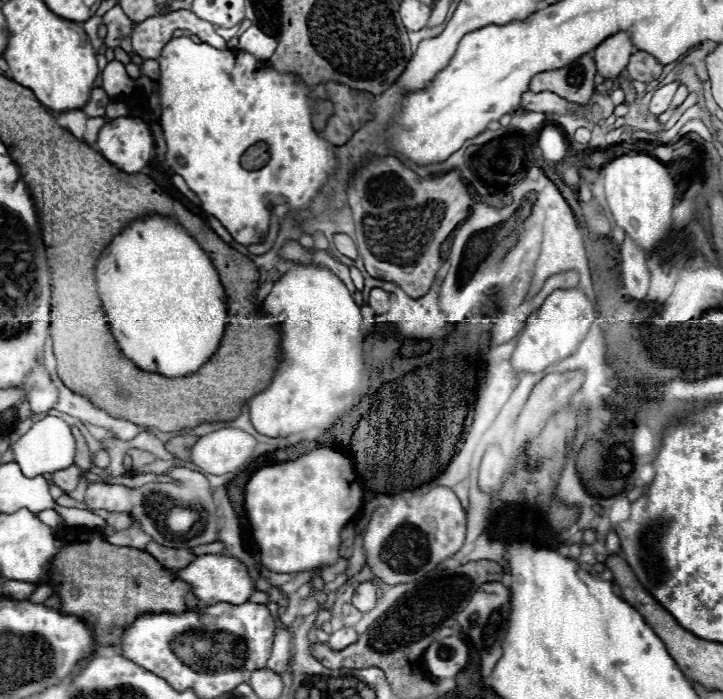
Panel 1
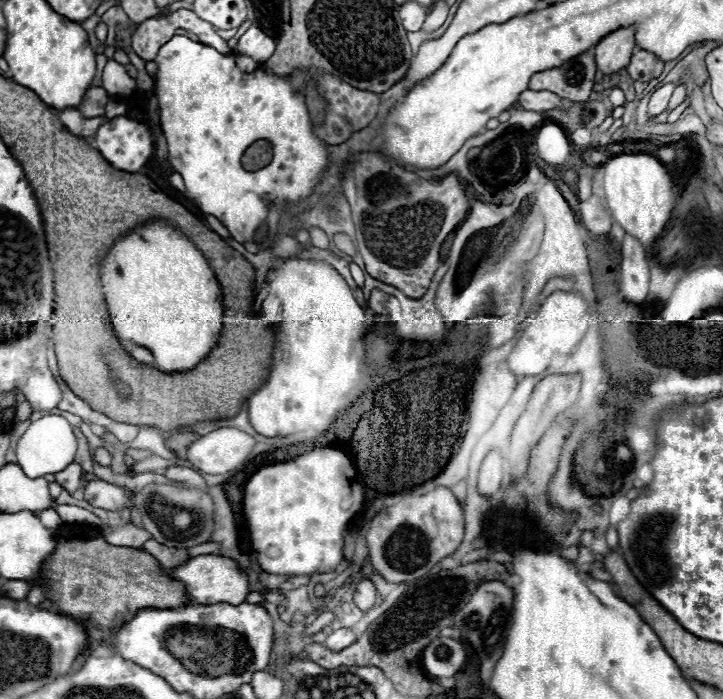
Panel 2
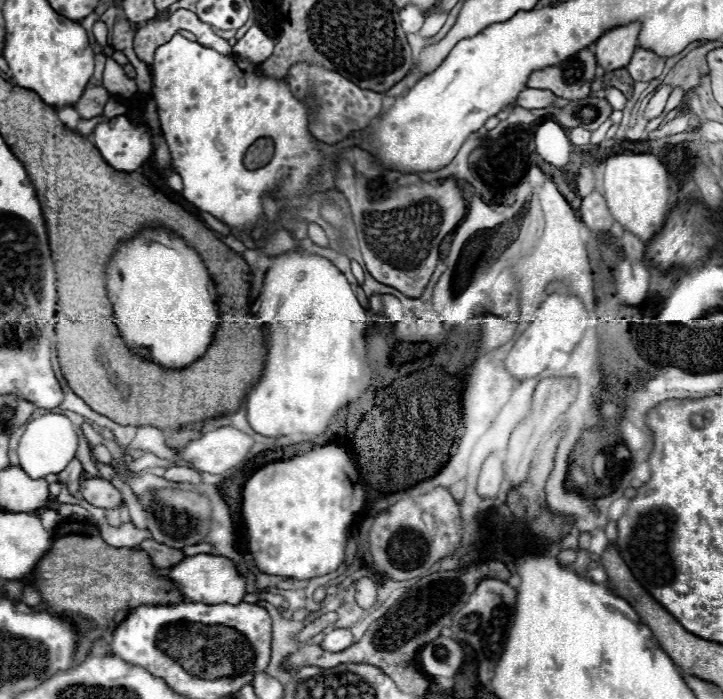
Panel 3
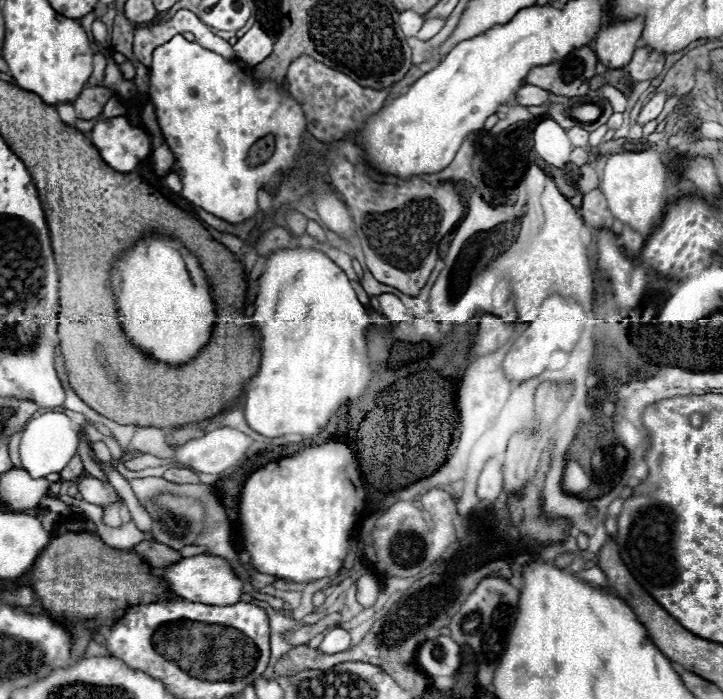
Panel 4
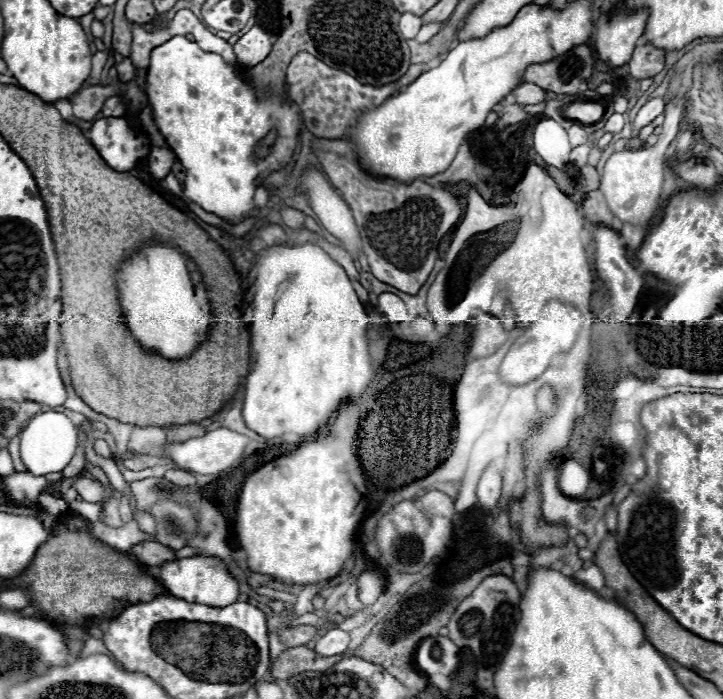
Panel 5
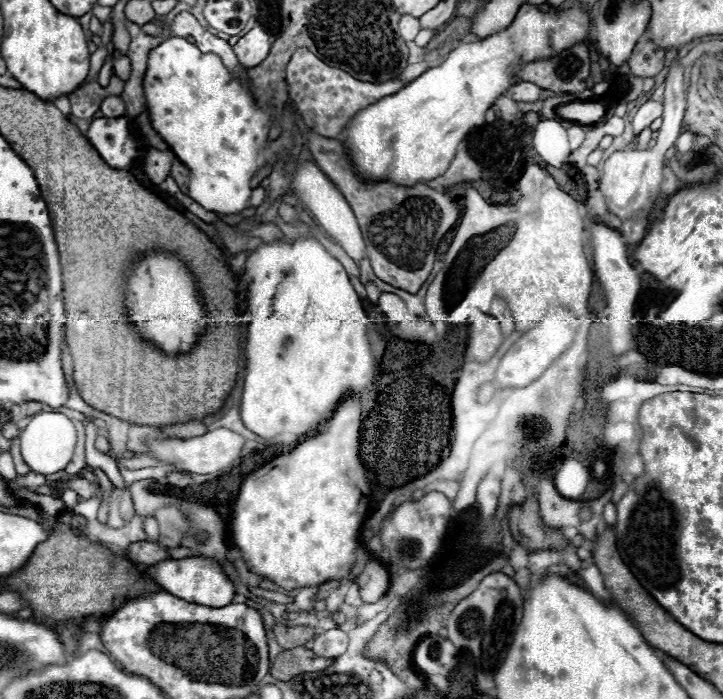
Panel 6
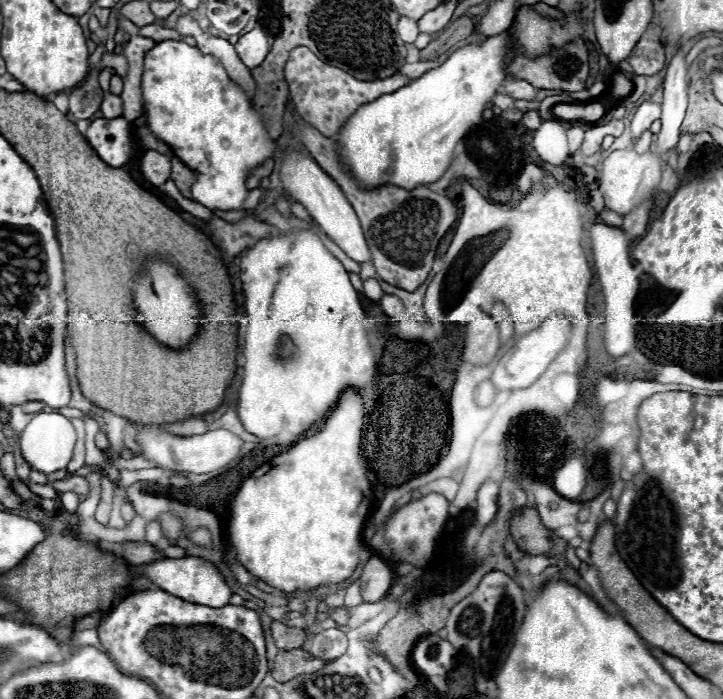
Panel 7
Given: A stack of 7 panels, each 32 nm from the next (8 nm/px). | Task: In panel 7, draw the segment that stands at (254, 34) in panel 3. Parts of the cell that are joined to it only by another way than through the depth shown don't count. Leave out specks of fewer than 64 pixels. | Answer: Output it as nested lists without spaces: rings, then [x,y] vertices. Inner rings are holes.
[[[256,26],[252,32],[240,36],[240,40],[234,46],[236,46],[240,60],[250,70],[254,70],[256,66],[260,66],[264,62],[264,58],[268,54],[268,36],[260,26]]]

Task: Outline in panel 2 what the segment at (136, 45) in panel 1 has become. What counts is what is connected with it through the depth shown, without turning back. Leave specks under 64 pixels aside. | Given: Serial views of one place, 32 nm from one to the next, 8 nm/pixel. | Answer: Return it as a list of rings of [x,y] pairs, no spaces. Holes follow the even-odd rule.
[[[184,8],[176,10],[174,14],[168,14],[164,18],[150,18],[146,22],[138,24],[138,28],[136,28],[134,36],[132,36],[132,48],[142,60],[150,62],[150,60],[156,58],[158,48],[162,44],[166,44],[174,36],[174,32],[178,28],[196,34],[202,44],[212,46],[222,54],[232,52],[230,46],[226,44],[226,40],[216,34],[212,24],[200,20],[194,12],[184,10]]]

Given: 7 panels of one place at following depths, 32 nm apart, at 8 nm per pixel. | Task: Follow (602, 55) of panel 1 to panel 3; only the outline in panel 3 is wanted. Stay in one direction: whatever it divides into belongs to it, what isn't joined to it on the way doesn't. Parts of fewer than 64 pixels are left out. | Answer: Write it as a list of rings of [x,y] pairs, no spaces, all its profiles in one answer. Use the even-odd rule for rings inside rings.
[[[640,22],[614,26],[602,32],[602,36],[594,42],[598,64],[604,66],[606,70],[624,68],[630,62],[632,52],[636,50],[638,34],[640,34]]]

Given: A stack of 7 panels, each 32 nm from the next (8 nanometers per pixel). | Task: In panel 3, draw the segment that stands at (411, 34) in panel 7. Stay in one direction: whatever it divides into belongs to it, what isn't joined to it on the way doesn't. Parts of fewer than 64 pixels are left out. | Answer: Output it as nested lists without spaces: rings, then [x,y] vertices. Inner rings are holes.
[[[408,6],[408,8],[400,10],[400,20],[402,20],[402,28],[404,28],[406,34],[416,34],[422,28],[424,18],[426,18],[426,14],[420,12],[414,6]]]

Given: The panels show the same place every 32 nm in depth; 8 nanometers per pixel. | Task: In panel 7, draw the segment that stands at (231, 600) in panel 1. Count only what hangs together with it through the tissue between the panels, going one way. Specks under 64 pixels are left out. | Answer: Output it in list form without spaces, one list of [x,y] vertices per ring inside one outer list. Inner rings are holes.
[[[184,556],[184,558],[162,558],[156,562],[150,562],[144,566],[146,568],[146,578],[160,590],[166,590],[172,596],[178,596],[182,600],[202,604],[202,606],[212,606],[220,608],[226,606],[232,592],[228,584],[224,582],[222,574],[206,560],[194,558],[194,556]]]

